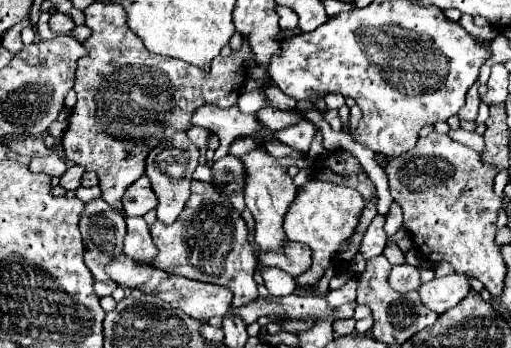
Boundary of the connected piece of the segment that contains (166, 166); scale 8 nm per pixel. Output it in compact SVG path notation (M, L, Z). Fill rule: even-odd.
M179 133L177 139L169 139L165 145L157 145L153 151L147 155L147 171L145 175L151 179L153 191L159 199L157 205L157 219L165 225L175 223L179 213L183 211L189 195L191 195L191 181L193 181L193 171L199 165L199 149L187 139L185 133Z

